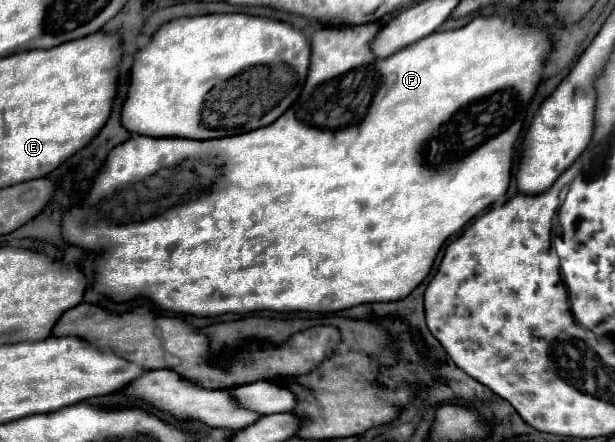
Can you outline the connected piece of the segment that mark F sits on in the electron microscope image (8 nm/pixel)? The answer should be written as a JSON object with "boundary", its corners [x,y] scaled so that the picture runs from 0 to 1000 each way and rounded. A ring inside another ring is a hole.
{"boundary":[[[776,36],[769,41],[759,59],[746,63],[746,68],[733,68],[733,72],[707,72],[701,81],[691,81],[688,90],[642,118],[639,127],[626,131],[626,136],[613,136],[603,118],[600,118],[600,95],[610,86],[610,72],[616,68],[613,54],[590,54],[590,59],[558,59],[558,63],[522,63],[502,77],[502,95],[506,95],[506,149],[499,163],[499,181],[493,190],[493,204],[486,213],[486,222],[441,281],[441,285],[428,285],[421,294],[408,294],[398,303],[385,303],[385,308],[372,308],[372,312],[353,312],[353,317],[304,317],[304,312],[242,312],[242,308],[213,305],[210,317],[193,326],[174,348],[171,371],[161,380],[161,394],[154,398],[145,434],[138,439],[132,462],[115,466],[99,498],[99,534],[109,552],[115,557],[128,557],[138,570],[151,570],[151,652],[161,670],[177,674],[190,688],[197,683],[210,683],[216,674],[242,674],[252,692],[259,692],[268,706],[285,706],[285,710],[304,710],[304,715],[320,715],[320,719],[353,719],[363,710],[411,710],[411,706],[457,706],[457,710],[470,710],[470,706],[519,706],[519,710],[535,710],[535,706],[551,706],[551,701],[564,701],[584,688],[603,688],[603,683],[639,683],[639,679],[655,679],[668,665],[668,656],[675,656],[701,615],[701,602],[707,593],[707,579],[714,570],[714,561],[720,557],[720,548],[746,525],[766,493],[772,493],[779,480],[785,480],[789,471],[795,471],[798,462],[805,462],[811,448],[821,443],[824,425],[828,425],[828,403],[831,403],[831,367],[834,367],[834,335],[837,321],[844,312],[844,294],[850,285],[850,253],[854,240],[860,235],[886,131],[889,131],[889,113],[893,113],[893,90],[889,77],[876,63],[847,63],[837,59],[831,45],[815,41],[815,36]],[[333,376],[346,380],[346,394],[337,398],[340,385]]]}

